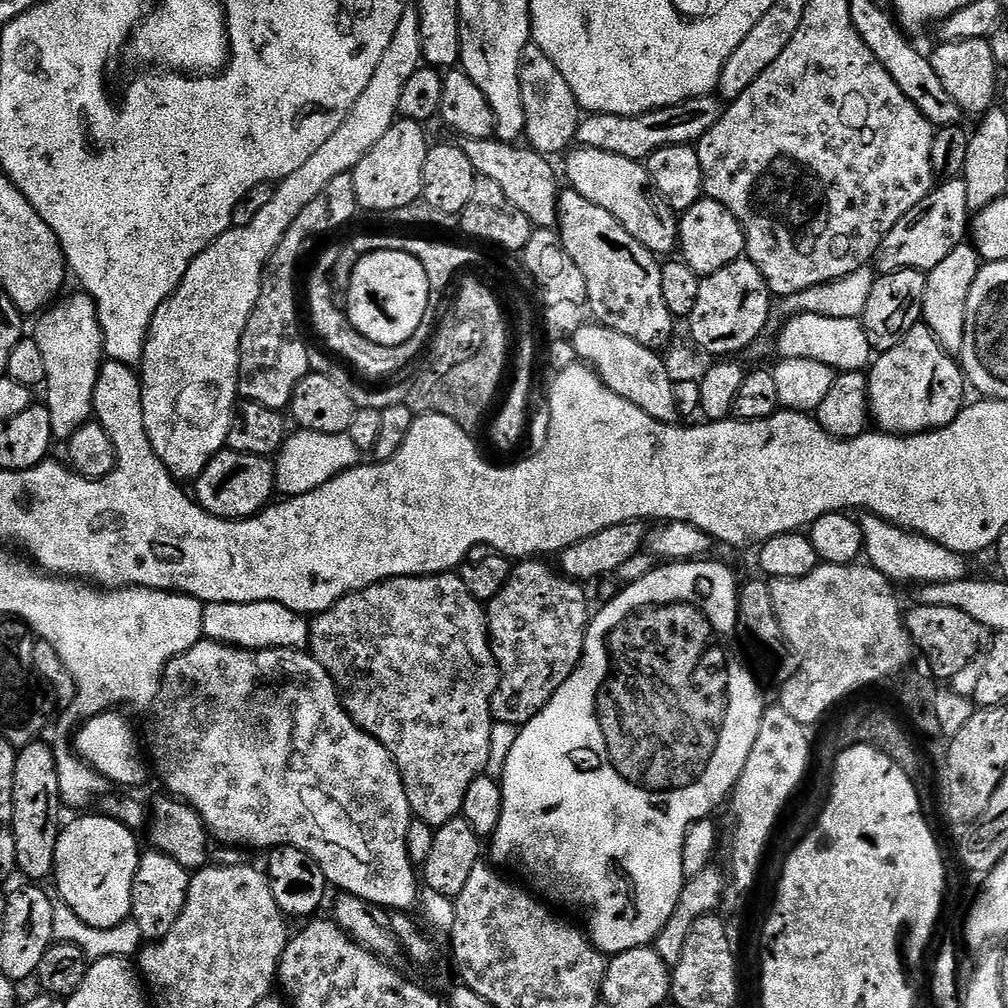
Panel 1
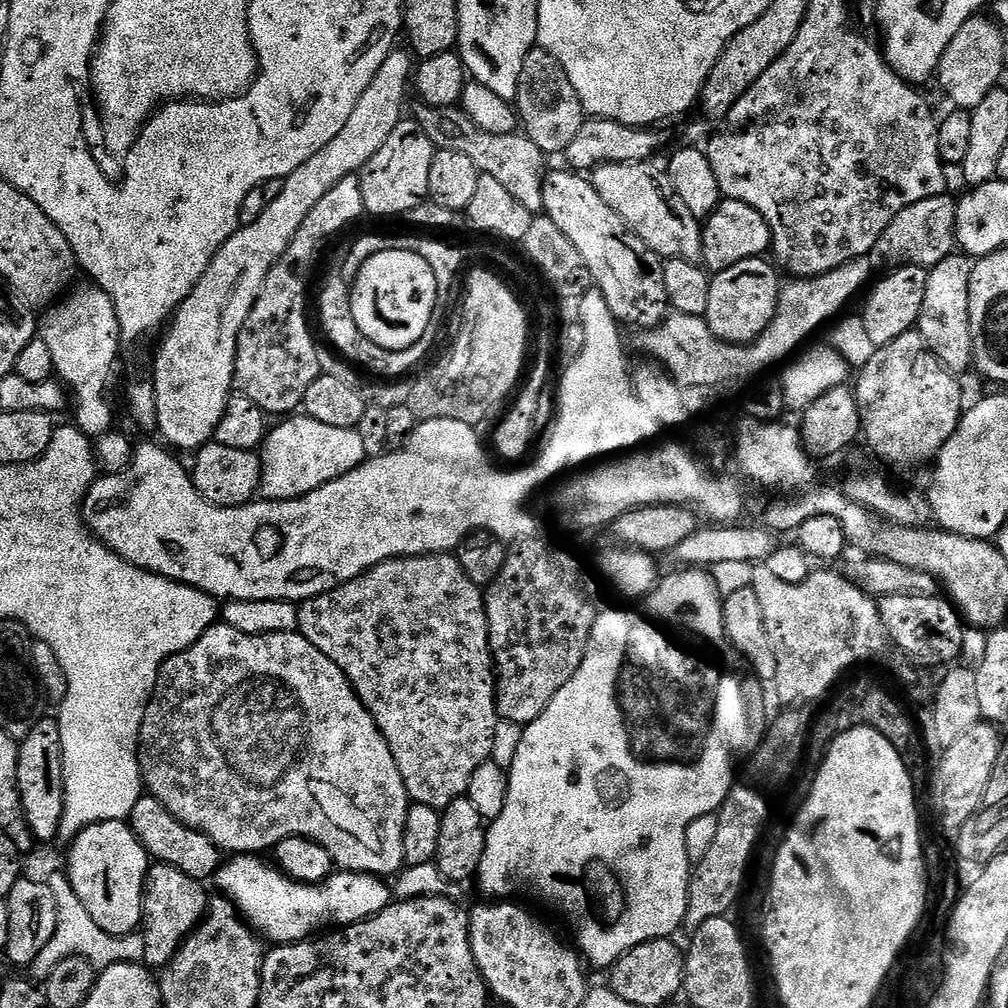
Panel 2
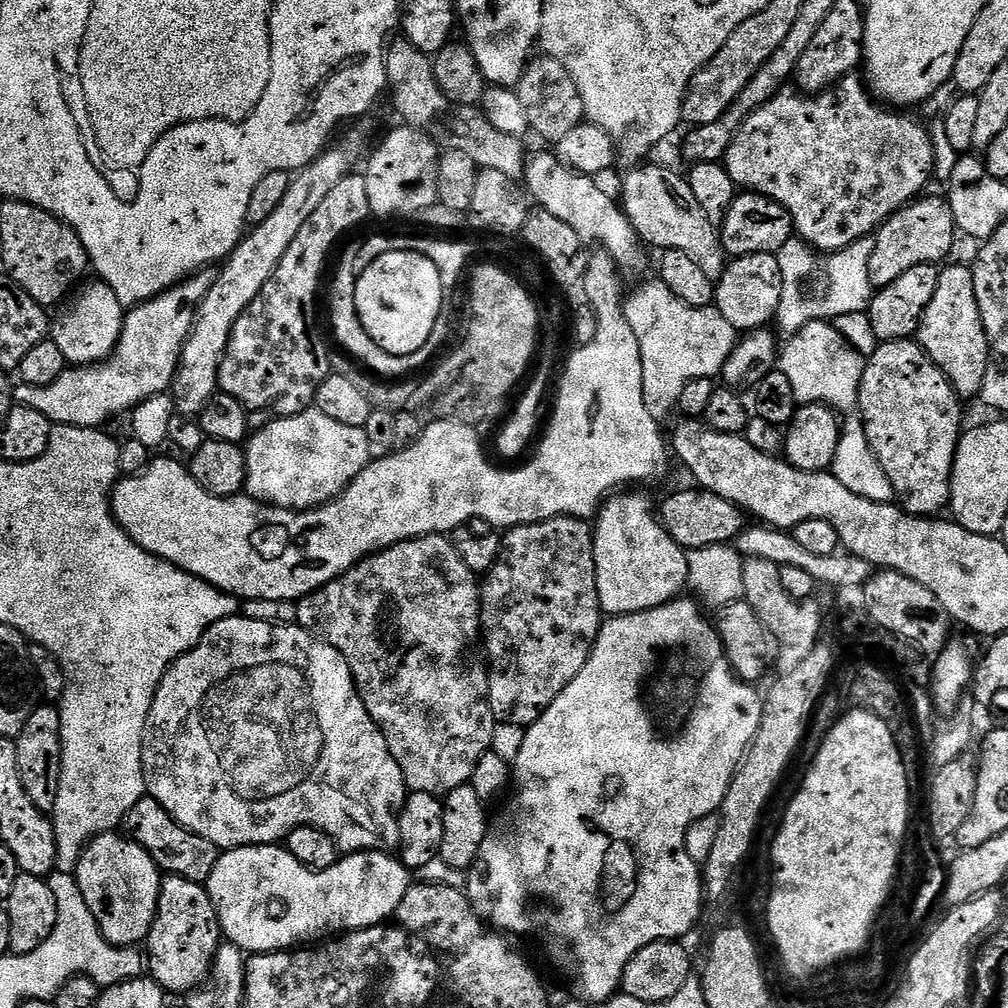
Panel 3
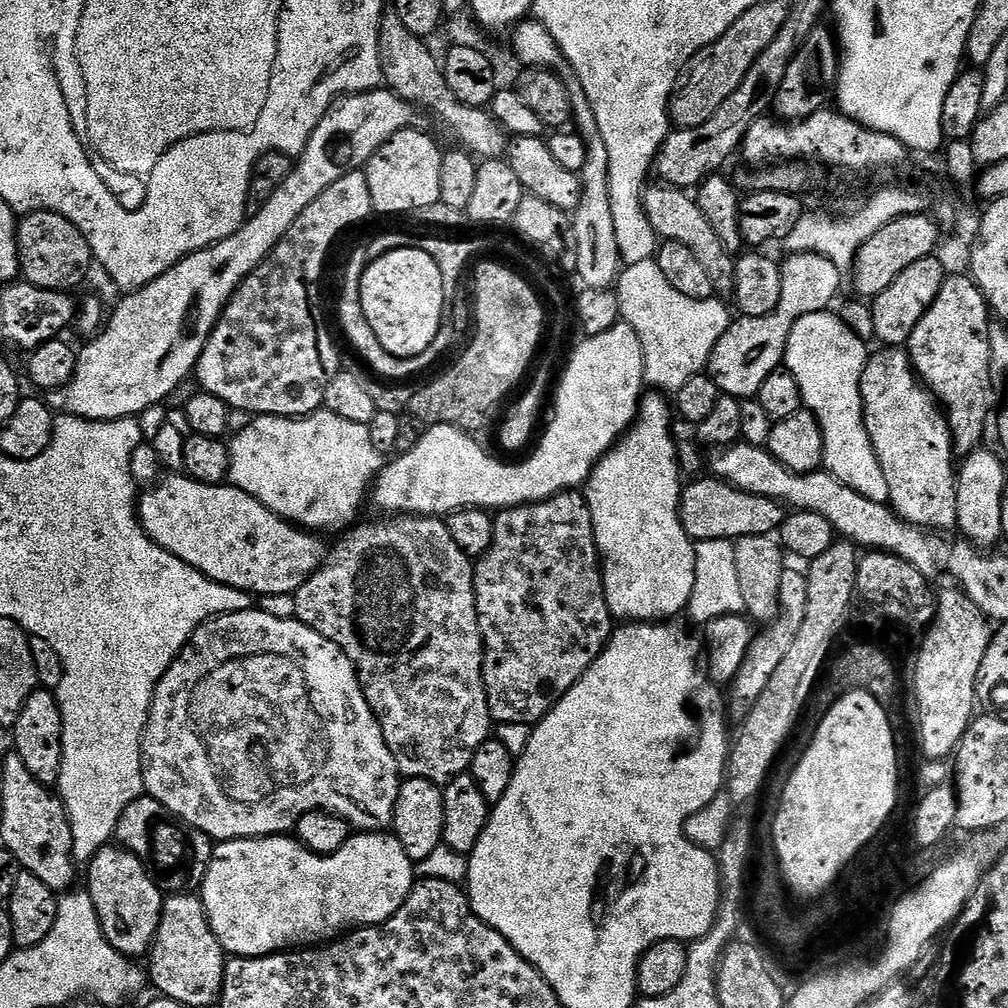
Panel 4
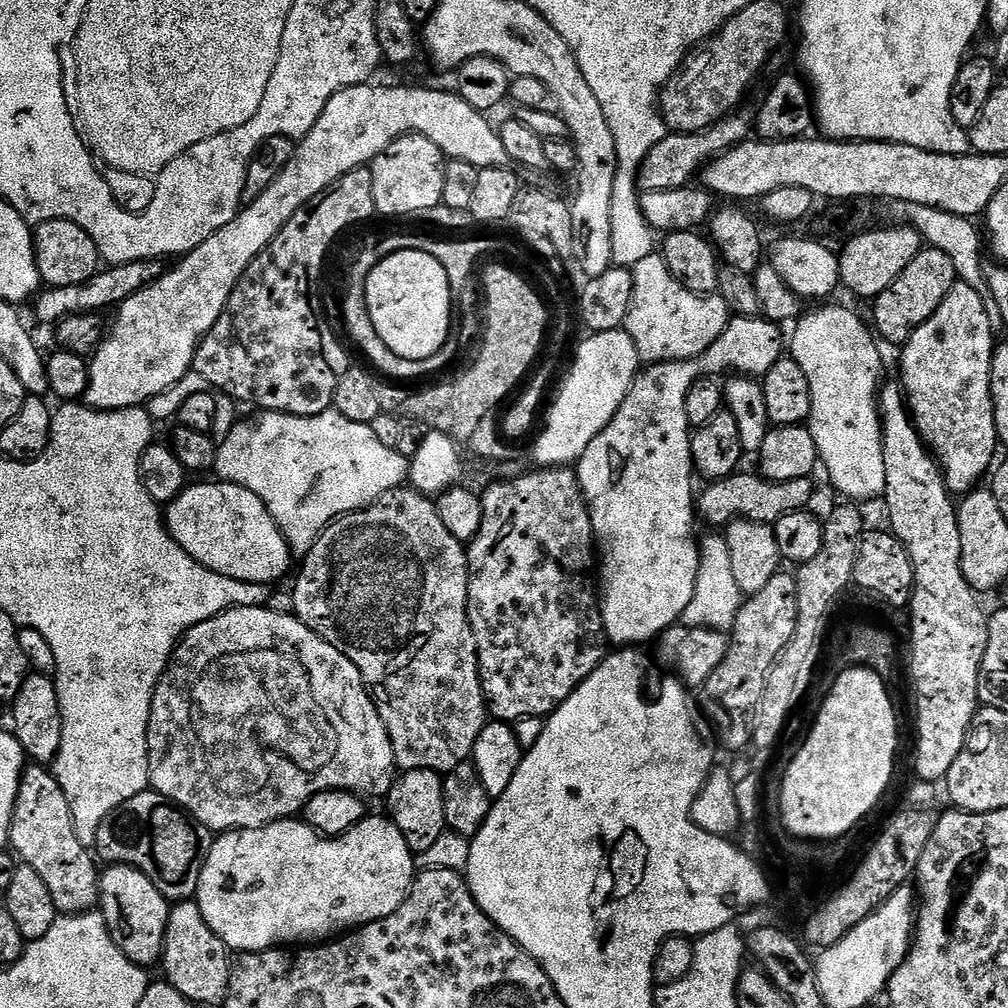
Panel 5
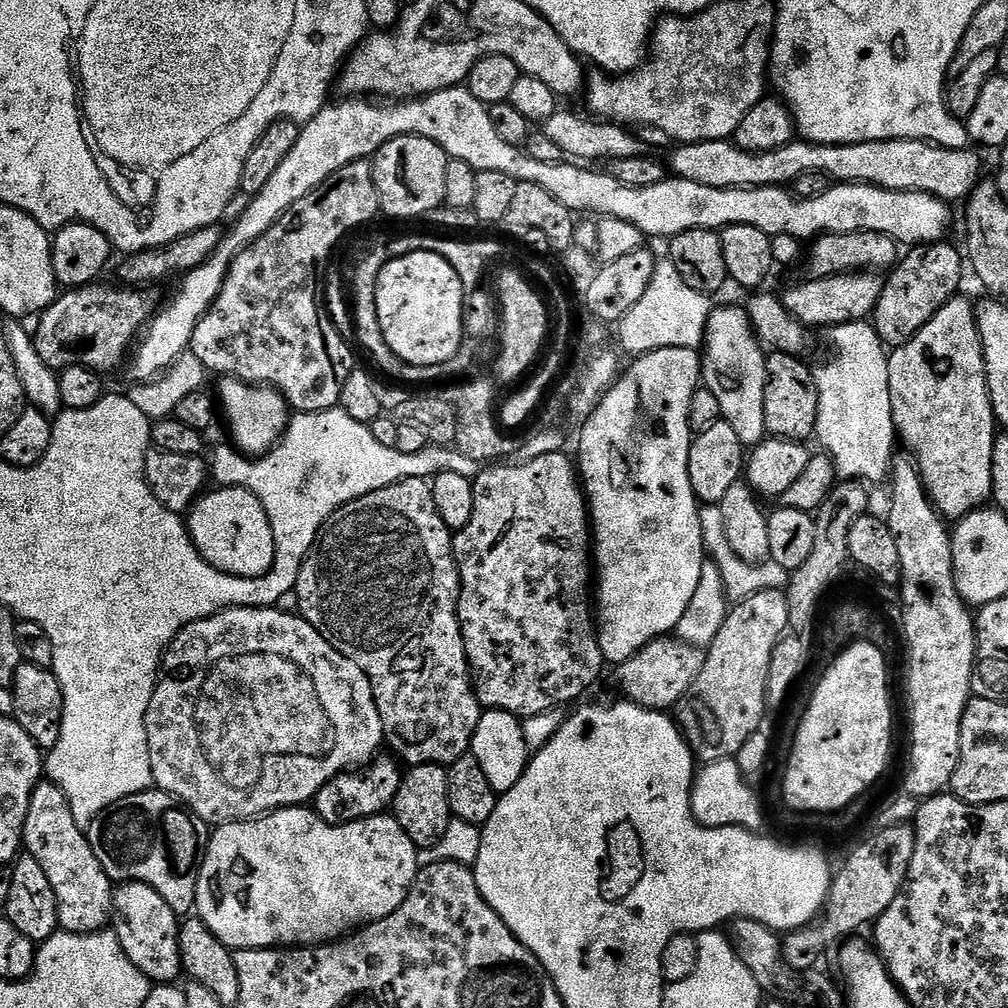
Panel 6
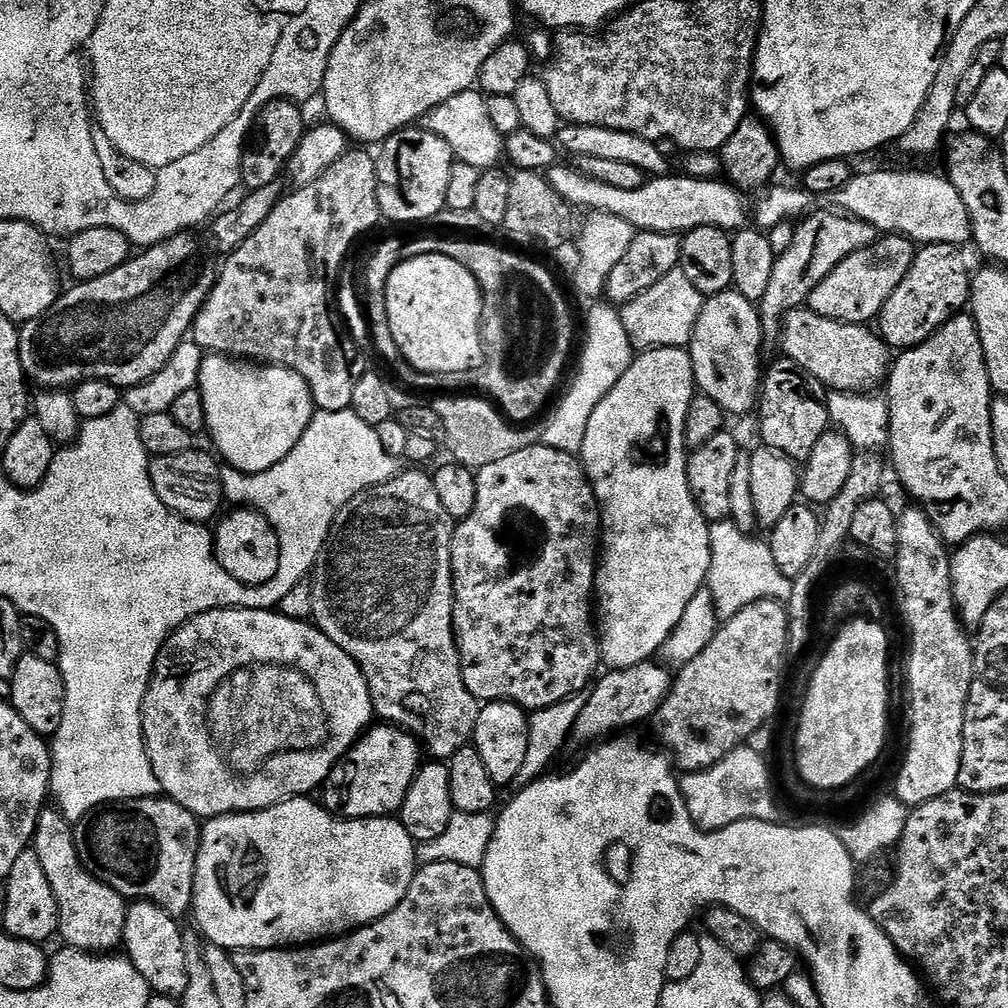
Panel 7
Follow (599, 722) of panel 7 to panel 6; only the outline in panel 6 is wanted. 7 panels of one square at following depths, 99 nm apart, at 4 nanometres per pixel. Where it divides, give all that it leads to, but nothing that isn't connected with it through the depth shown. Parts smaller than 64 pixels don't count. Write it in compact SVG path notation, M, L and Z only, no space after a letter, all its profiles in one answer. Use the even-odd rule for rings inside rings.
M675 635L660 636L642 646L642 650L638 650L626 662L615 665L616 684L633 704L655 712L672 710L694 684L694 678L704 665L705 655L705 649L682 642Z

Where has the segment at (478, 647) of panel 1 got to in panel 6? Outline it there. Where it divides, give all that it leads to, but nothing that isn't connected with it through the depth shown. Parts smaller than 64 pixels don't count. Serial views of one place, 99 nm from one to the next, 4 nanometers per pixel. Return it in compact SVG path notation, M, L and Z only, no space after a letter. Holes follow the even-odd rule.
M415 476L394 482L382 490L374 490L354 502L339 508L335 514L322 526L322 530L316 536L316 541L308 557L302 562L302 570L298 574L298 582L295 586L295 594L298 598L298 612L304 617L334 650L338 650L354 666L358 666L366 674L366 678L372 687L374 702L378 706L378 714L382 718L384 727L384 739L390 749L405 765L418 764L442 764L449 765L458 758L469 755L474 738L474 730L480 721L480 699L476 696L476 690L472 687L472 677L468 671L468 659L466 658L466 646L462 638L462 630L458 622L458 602L460 601L460 572L456 568L456 556L452 552L453 531L438 518L438 506L434 506L434 494L432 485L427 479Z

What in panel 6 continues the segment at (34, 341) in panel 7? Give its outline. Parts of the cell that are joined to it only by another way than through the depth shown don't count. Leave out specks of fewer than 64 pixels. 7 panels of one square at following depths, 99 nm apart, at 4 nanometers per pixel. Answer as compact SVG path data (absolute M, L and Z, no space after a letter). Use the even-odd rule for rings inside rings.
M104 283L65 291L39 314L40 325L34 328L34 339L46 366L63 370L80 364L92 372L107 374L129 359L142 329L156 315L158 303L151 291L127 286L111 288Z

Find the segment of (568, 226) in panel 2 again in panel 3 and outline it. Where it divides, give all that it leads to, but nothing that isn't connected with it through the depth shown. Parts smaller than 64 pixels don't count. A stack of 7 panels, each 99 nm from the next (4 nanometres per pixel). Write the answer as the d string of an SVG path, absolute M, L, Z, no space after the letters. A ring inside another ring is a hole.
M555 151L536 152L527 157L524 162L523 187L527 195L539 207L545 208L554 218L566 222L580 236L581 241L597 240L599 247L607 252L616 263L621 273L640 272L648 264L645 245L624 215L621 205L611 200L597 181L590 176L583 176L558 162Z

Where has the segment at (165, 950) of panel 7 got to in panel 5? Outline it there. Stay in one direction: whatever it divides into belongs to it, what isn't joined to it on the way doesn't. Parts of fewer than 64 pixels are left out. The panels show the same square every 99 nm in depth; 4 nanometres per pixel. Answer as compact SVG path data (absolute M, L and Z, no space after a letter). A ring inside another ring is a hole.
M125 864L105 867L100 873L98 908L104 914L104 925L110 930L118 950L126 954L129 962L145 970L151 969L151 964L161 963L170 904L146 874Z

